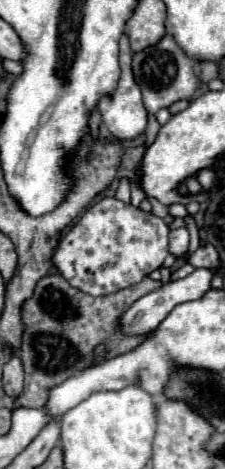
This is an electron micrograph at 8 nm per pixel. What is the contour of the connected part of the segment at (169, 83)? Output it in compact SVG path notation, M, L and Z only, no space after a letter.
M166 34L154 48L146 48L132 56L132 72L134 80L142 90L144 106L150 114L150 122L154 122L154 114L160 108L168 108L178 100L190 100L194 90L198 88L198 78L192 70L192 60L182 52L182 48L174 42L170 34Z

